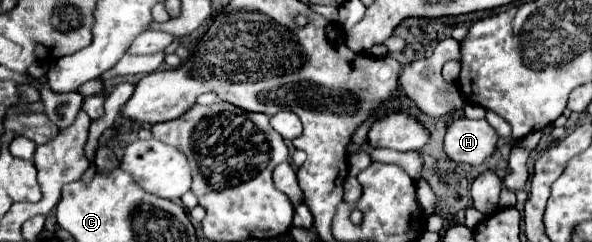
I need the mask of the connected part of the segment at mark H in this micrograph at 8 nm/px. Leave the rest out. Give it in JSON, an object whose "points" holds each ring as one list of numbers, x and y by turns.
{"points":[[460,117,452,121,444,137,444,153,456,163,480,165,496,151,498,135,486,119,472,121]]}

